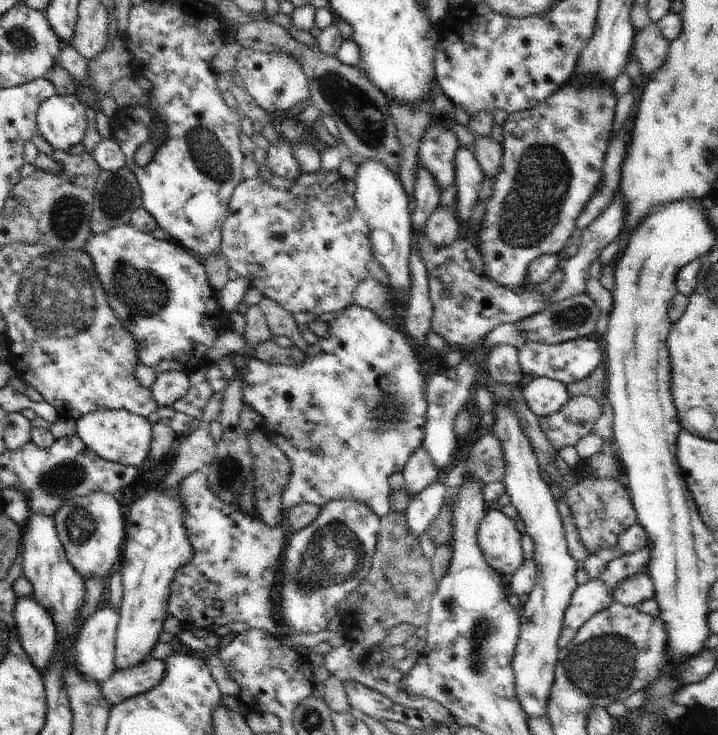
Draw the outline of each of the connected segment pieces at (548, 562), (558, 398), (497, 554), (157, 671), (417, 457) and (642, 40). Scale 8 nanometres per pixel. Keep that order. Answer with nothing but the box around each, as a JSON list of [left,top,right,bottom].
[[493,401,579,717],[525,377,570,417],[477,510,525,574],[101,659,167,706],[402,445,438,496],[632,21,669,74]]

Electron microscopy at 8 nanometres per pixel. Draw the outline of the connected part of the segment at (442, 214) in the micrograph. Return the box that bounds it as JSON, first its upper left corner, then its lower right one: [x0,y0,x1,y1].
[425,205,460,246]

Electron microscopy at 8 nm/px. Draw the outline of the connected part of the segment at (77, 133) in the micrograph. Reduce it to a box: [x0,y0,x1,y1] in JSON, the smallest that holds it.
[37,95,88,151]

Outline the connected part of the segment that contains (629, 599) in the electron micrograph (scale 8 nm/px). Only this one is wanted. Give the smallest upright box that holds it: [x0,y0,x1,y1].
[613,574,655,607]

